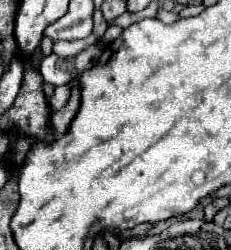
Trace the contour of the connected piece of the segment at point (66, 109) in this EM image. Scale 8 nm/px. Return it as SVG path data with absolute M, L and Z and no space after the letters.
M71 82L71 86L73 86L73 94L71 94L69 102L61 110L51 114L51 122L53 122L53 128L57 134L67 134L75 114L79 112L79 106L81 106L81 94L79 94L79 90L75 90L79 86L79 82Z

